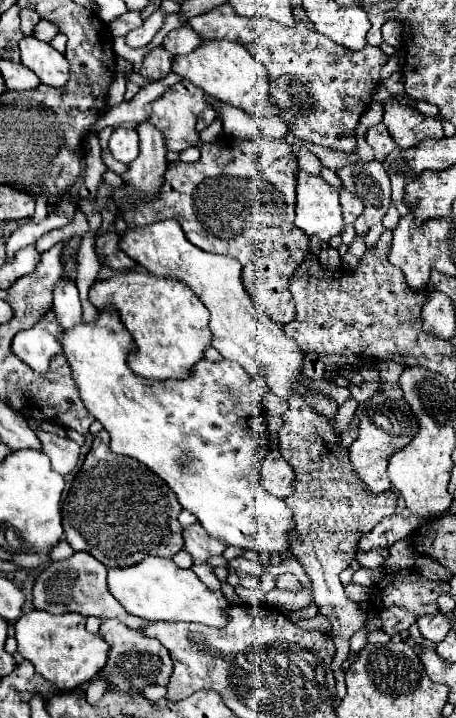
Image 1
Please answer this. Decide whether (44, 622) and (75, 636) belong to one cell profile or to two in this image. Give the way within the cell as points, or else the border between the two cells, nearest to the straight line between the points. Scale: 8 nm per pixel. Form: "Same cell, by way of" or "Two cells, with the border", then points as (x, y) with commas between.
Same cell, by way of (59, 631)

